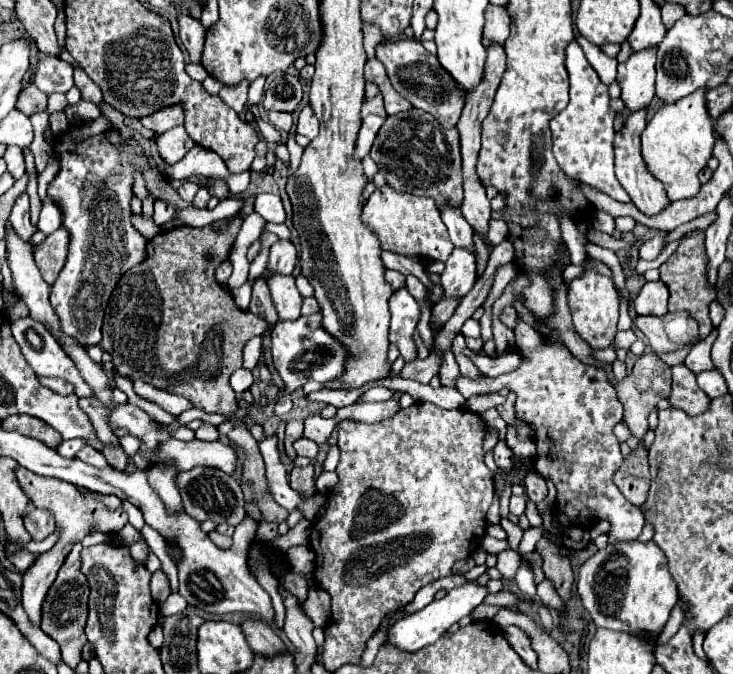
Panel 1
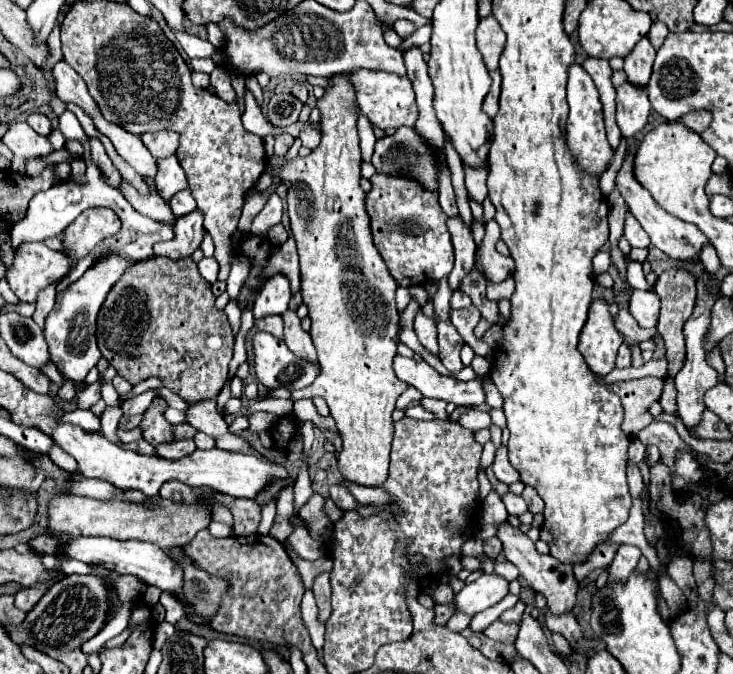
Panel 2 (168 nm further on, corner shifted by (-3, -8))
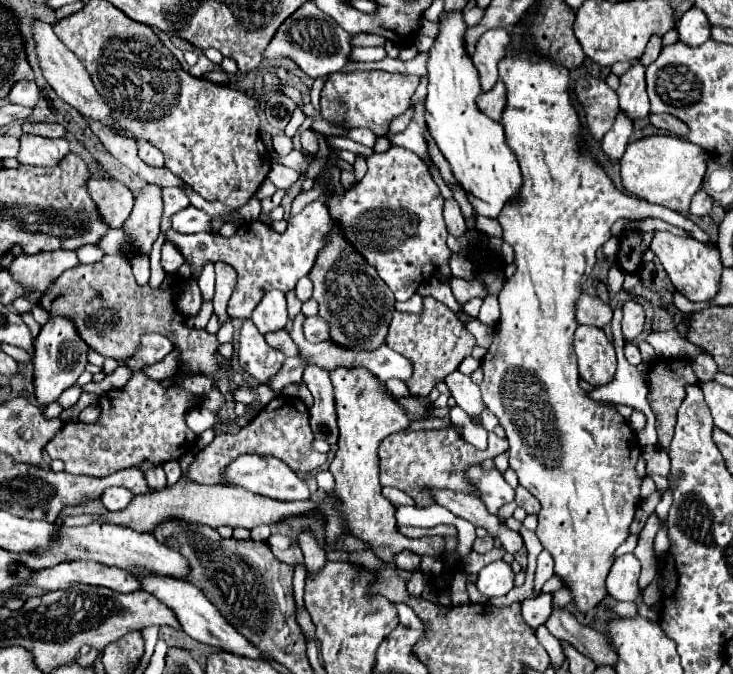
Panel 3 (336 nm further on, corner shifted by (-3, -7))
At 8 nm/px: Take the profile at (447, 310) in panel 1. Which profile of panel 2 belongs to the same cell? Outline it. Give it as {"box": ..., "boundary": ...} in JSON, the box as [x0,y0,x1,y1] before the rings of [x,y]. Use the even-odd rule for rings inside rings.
{"box":[450,290,472,310],"boundary":[[[456,290],[456,292],[452,294],[452,300],[450,300],[450,306],[452,306],[454,310],[458,310],[458,308],[466,308],[466,306],[470,306],[470,304],[472,304],[470,296],[468,296],[468,294],[464,294],[462,290]]]}

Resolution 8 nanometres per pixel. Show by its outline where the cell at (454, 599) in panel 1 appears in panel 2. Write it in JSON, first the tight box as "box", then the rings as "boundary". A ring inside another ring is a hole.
{"box":[454,574,508,616],"boundary":[[[482,574],[476,582],[466,584],[454,600],[456,614],[476,616],[478,612],[494,606],[508,594],[508,582],[496,574]]]}

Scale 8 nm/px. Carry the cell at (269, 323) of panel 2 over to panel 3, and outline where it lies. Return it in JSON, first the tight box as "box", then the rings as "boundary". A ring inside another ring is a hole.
{"box":[266,329,298,357],"boundary":[[[286,329],[276,331],[276,333],[268,333],[268,335],[266,335],[266,343],[268,343],[272,349],[282,351],[286,357],[296,357],[296,355],[298,355],[298,347],[294,345],[294,341],[292,341],[292,337],[288,335]]]}

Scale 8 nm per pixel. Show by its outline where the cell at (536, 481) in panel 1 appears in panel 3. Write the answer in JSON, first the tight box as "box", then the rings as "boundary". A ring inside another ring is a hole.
{"box":[516,487,540,513],"boundary":[[[516,487],[516,503],[518,503],[518,507],[522,507],[526,513],[538,513],[540,511],[540,503],[538,503],[538,499],[530,493],[530,491],[526,491],[524,487]]]}

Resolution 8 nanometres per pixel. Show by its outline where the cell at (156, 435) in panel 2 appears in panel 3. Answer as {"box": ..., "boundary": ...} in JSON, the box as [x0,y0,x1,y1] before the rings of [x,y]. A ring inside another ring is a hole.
{"box":[46,333,202,477],"boundary":[[[146,333],[140,339],[140,349],[126,361],[132,371],[126,387],[110,389],[98,401],[100,417],[94,423],[66,423],[46,447],[50,459],[60,459],[64,471],[72,475],[106,477],[126,467],[138,467],[144,461],[164,465],[180,459],[196,447],[198,435],[186,425],[186,413],[202,403],[202,395],[190,393],[180,385],[162,387],[160,381],[150,379],[144,369],[162,361],[174,349],[168,337],[158,333]]]}

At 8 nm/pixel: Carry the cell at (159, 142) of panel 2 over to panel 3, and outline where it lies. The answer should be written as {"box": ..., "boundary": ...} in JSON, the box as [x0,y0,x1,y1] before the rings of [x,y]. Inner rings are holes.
{"box":[138,141,164,167],"boundary":[[[138,141],[138,155],[140,155],[140,159],[144,159],[146,165],[152,165],[152,167],[164,165],[164,155],[148,141]]]}

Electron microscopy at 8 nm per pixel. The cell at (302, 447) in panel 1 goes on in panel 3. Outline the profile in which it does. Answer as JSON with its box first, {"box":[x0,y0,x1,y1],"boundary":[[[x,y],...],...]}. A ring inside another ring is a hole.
{"box":[294,567,306,609],"boundary":[[[296,567],[296,573],[294,573],[294,601],[296,601],[296,609],[300,609],[304,605],[304,601],[302,601],[302,597],[304,597],[304,583],[306,583],[304,569]]]}

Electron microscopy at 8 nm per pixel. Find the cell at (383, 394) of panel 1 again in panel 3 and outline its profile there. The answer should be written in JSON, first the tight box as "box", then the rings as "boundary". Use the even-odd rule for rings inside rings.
{"box":[386,297,474,396],"boundary":[[[424,297],[424,309],[420,315],[394,311],[388,327],[386,345],[396,353],[412,361],[412,377],[408,379],[408,389],[412,395],[427,396],[438,381],[444,381],[452,371],[458,369],[462,359],[466,359],[474,349],[474,335],[460,323],[456,313],[452,313],[444,303],[434,297]]]}

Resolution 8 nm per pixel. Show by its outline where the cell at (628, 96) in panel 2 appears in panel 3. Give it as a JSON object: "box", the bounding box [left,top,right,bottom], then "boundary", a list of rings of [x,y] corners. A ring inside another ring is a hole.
{"box":[602,113,632,163],"boundary":[[[622,113],[616,117],[612,129],[604,135],[602,139],[602,151],[604,155],[616,163],[624,151],[626,151],[626,145],[628,145],[628,137],[632,133],[632,121],[628,121],[628,117],[624,117]]]}

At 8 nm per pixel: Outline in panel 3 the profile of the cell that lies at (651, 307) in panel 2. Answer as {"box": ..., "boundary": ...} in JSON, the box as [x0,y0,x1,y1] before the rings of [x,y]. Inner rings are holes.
{"box":[622,301,644,341],"boundary":[[[628,301],[624,305],[622,313],[624,313],[624,317],[622,317],[622,337],[626,341],[634,341],[644,329],[644,309],[642,309],[642,305]]]}

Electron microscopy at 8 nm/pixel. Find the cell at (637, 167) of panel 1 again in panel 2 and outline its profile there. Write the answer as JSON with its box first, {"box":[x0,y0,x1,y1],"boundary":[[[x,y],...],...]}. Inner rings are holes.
{"box":[616,150,708,260],"boundary":[[[630,150],[626,156],[624,156],[624,164],[616,176],[616,188],[620,190],[622,198],[626,200],[630,212],[634,214],[634,218],[640,222],[640,226],[648,232],[650,236],[650,242],[660,248],[666,256],[670,258],[676,258],[676,260],[692,260],[692,258],[698,258],[700,254],[700,248],[708,242],[708,238],[696,228],[692,226],[690,222],[684,222],[672,214],[668,214],[666,210],[662,210],[656,200],[652,198],[652,194],[648,194],[648,190],[644,190],[644,186],[640,186],[636,182],[636,176],[634,176],[634,150]]]}

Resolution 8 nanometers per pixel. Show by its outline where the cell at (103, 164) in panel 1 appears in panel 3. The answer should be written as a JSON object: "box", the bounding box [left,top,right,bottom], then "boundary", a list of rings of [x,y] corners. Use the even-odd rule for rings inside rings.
{"box":[34,317,88,407],"boundary":[[[52,317],[50,323],[46,323],[40,331],[40,335],[34,339],[34,395],[40,407],[46,407],[54,403],[60,393],[76,383],[80,373],[86,367],[86,355],[88,345],[80,339],[74,323],[66,317]]]}

